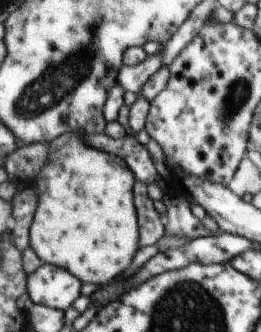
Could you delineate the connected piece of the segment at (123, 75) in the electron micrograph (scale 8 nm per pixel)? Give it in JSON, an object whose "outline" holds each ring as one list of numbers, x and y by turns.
{"outline":[[159,50,155,54,148,55,142,62,134,66,122,65,122,68,119,69,116,83,121,84,123,92,133,92,136,95,145,83,145,80,150,78,162,64,161,52]]}

